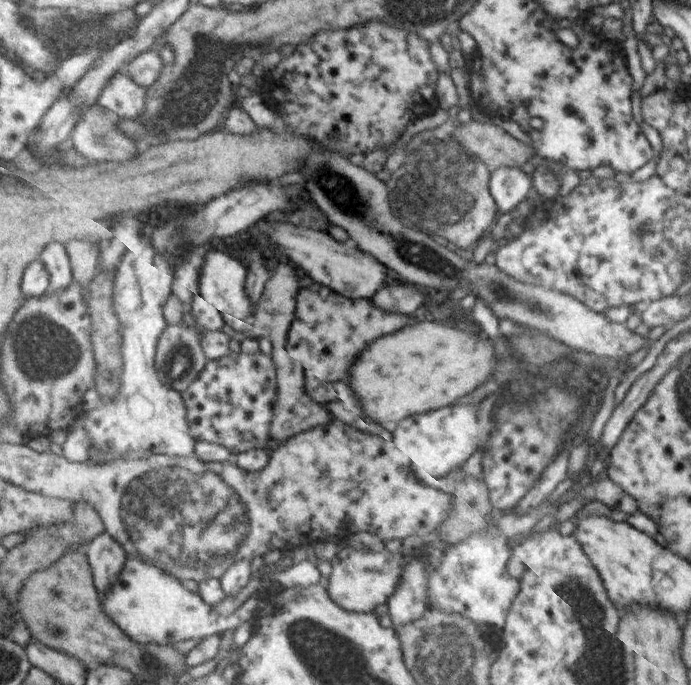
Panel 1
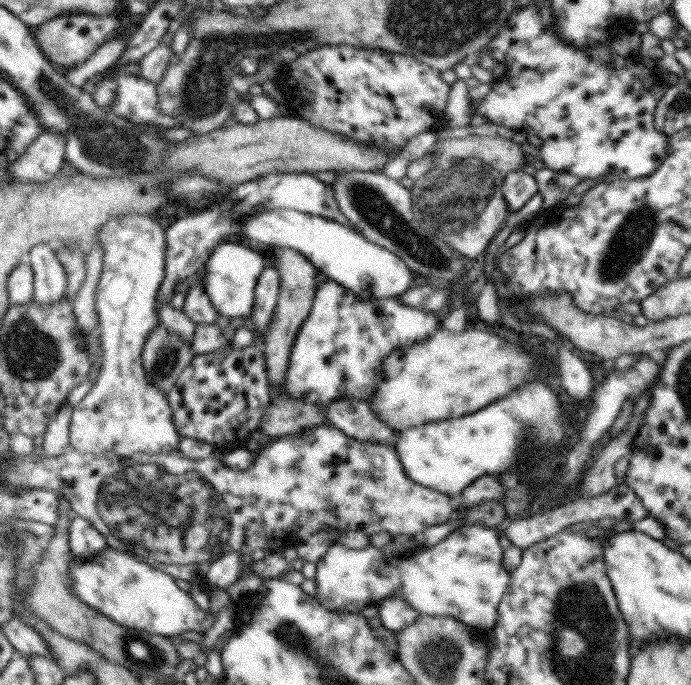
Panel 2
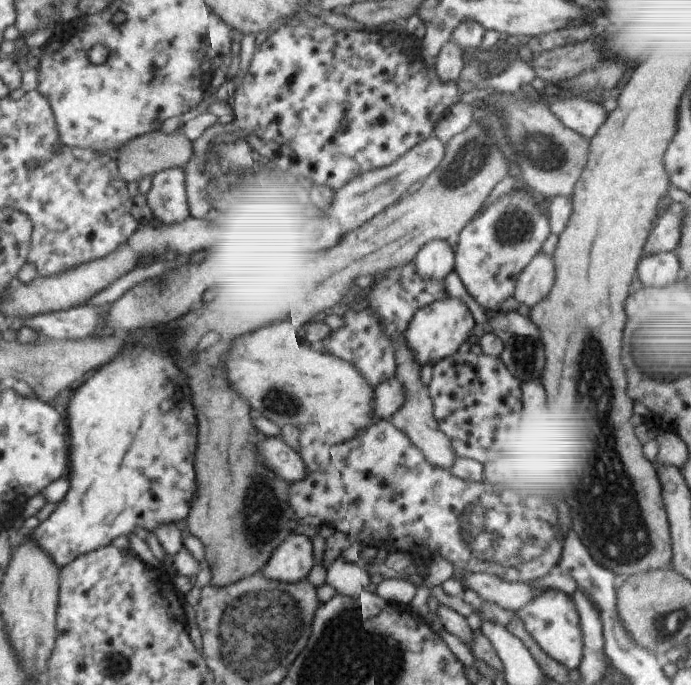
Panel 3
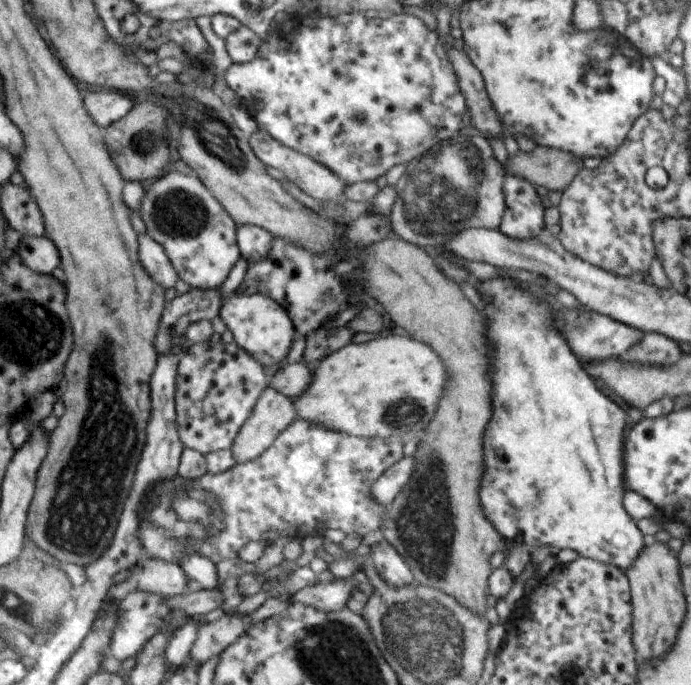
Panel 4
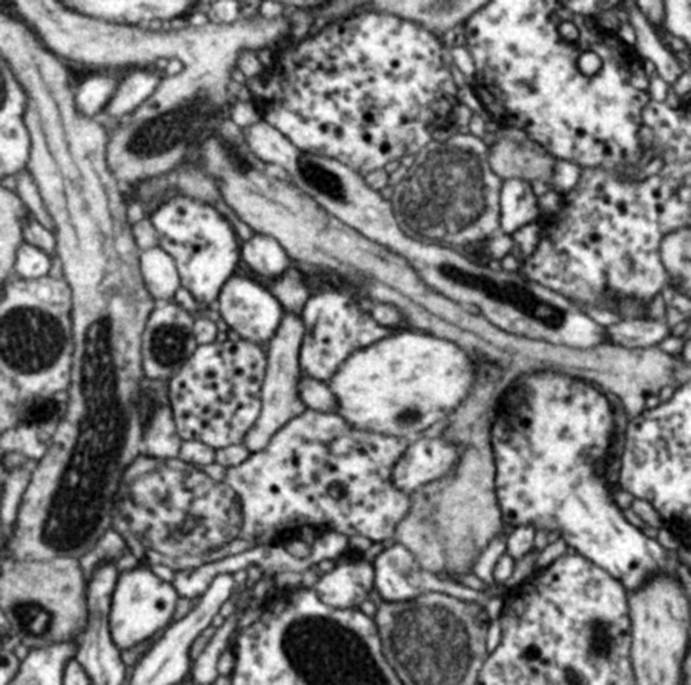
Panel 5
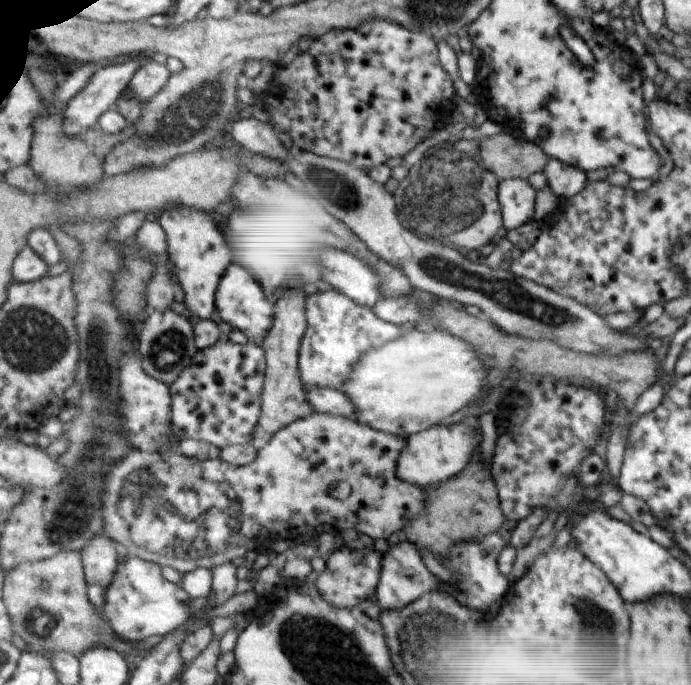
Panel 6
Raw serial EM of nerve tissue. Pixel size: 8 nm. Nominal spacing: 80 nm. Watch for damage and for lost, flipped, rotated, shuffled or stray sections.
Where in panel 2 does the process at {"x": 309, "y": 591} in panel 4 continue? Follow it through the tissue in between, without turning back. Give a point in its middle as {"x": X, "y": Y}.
{"x": 461, "y": 578}

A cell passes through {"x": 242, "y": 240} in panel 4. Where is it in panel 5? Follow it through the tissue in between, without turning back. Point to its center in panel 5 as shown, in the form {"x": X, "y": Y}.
{"x": 263, "y": 256}

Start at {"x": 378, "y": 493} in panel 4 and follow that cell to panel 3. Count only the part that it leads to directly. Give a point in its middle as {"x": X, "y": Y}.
{"x": 273, "y": 453}

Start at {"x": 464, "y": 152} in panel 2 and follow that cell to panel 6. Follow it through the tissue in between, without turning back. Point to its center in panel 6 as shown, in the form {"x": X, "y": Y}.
{"x": 506, "y": 157}

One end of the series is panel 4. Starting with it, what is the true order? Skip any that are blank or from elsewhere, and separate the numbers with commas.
4, 3, 5, 6, 1, 2

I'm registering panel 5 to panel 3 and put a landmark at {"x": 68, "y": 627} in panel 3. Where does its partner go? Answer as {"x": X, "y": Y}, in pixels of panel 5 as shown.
{"x": 619, "y": 639}

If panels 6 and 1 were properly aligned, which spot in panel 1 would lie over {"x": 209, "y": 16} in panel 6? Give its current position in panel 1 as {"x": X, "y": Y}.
{"x": 199, "y": 8}

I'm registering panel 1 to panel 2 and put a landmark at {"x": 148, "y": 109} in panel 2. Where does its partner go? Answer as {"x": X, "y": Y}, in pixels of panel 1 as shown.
{"x": 145, "y": 104}

